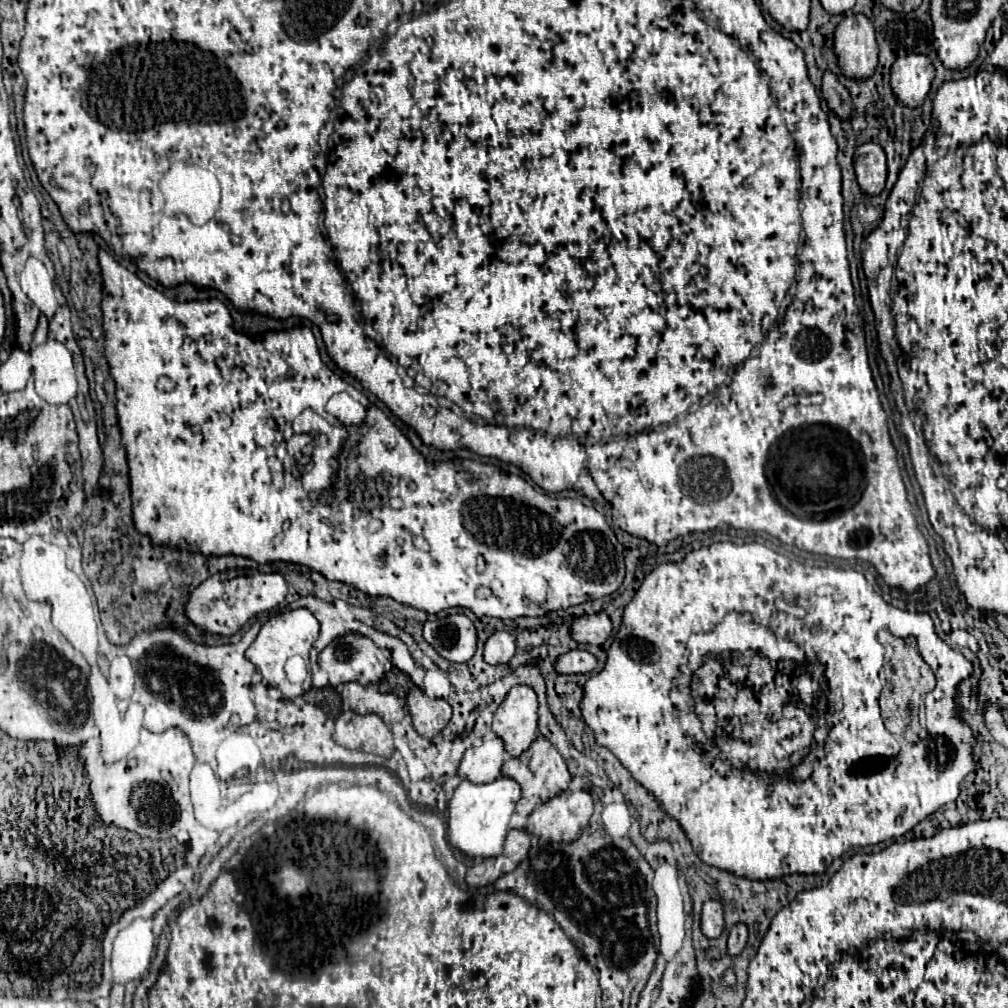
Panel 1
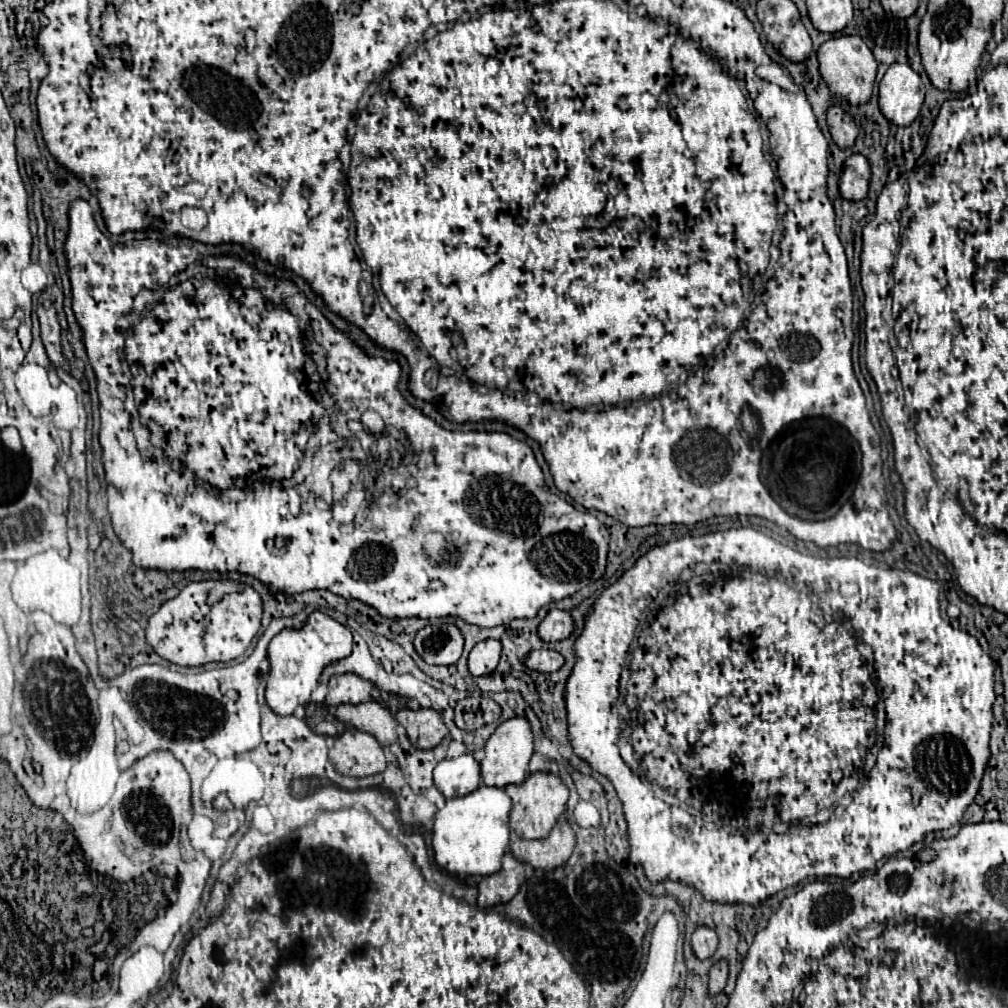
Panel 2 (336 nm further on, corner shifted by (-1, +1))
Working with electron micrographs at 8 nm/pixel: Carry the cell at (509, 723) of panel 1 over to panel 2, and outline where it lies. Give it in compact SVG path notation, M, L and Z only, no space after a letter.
M512 717L504 723L500 723L496 727L496 731L492 733L492 737L486 743L486 755L480 763L480 771L482 771L482 779L486 785L494 785L494 787L506 787L510 783L522 783L528 775L528 763L530 757L534 753L534 735L532 735L532 727L530 721L526 717Z

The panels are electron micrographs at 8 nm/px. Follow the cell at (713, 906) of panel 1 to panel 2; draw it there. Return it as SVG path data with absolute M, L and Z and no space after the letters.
M696 927L692 933L692 949L698 959L708 959L718 947L718 935L710 927Z

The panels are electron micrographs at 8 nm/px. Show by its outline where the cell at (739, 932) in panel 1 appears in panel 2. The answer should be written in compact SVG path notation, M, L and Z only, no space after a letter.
M720 959L710 969L710 981L708 981L710 993L720 993L726 985L726 979L728 979L728 963L726 963L726 959Z

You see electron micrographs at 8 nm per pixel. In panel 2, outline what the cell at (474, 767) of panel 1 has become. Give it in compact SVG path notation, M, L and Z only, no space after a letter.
M464 753L460 757L444 759L434 769L434 785L450 799L472 793L480 787L480 763L472 753Z

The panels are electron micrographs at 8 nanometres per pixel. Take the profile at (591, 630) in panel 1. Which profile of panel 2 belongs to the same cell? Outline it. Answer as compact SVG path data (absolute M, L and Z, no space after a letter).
M550 609L546 619L538 627L538 637L546 643L562 641L562 639L568 639L574 633L574 627L576 627L574 619L570 617L568 611Z

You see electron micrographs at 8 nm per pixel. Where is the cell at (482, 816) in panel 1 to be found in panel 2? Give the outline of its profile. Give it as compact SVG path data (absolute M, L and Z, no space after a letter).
M480 785L470 795L446 799L446 805L438 811L438 817L434 817L434 829L432 829L432 849L436 863L454 875L492 875L494 871L498 871L502 855L508 849L510 807L512 799L506 795L506 791L502 787L488 787L488 785Z

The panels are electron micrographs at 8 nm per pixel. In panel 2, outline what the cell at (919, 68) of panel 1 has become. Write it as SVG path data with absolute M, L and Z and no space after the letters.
M892 63L880 81L880 109L896 125L910 125L922 109L924 85L908 63Z

